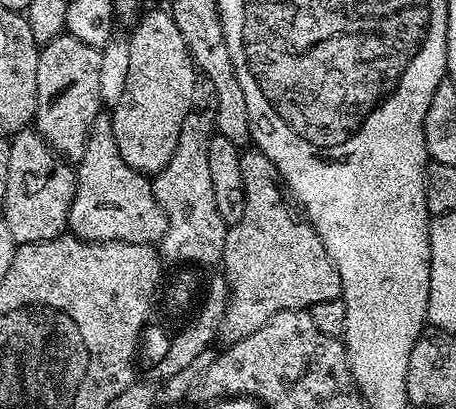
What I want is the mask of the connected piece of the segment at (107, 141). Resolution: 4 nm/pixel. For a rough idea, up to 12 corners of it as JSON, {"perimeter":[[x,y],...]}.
{"perimeter":[[100,112],[76,162],[69,233],[161,243],[153,181],[116,148]]}

